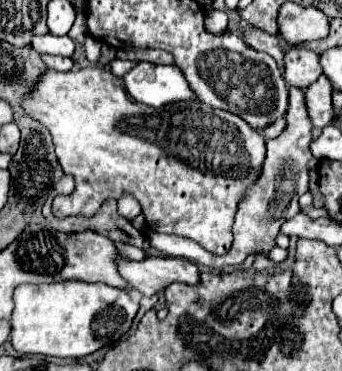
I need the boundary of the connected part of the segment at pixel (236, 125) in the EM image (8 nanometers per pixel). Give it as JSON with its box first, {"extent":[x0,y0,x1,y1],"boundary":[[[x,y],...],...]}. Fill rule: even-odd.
{"extent":[24,67,266,255],"boundary":[[[86,67],[58,73],[46,71],[34,93],[24,101],[28,115],[48,127],[54,139],[58,161],[66,175],[74,175],[76,189],[70,195],[58,195],[52,213],[58,219],[70,215],[92,217],[106,199],[132,195],[146,217],[146,225],[160,233],[174,233],[200,243],[216,255],[224,255],[232,245],[232,223],[244,193],[256,183],[266,159],[266,141],[244,119],[234,113],[212,109],[204,103],[170,103],[154,109],[130,99],[122,77],[104,67]],[[224,157],[234,157],[224,161]]]}

